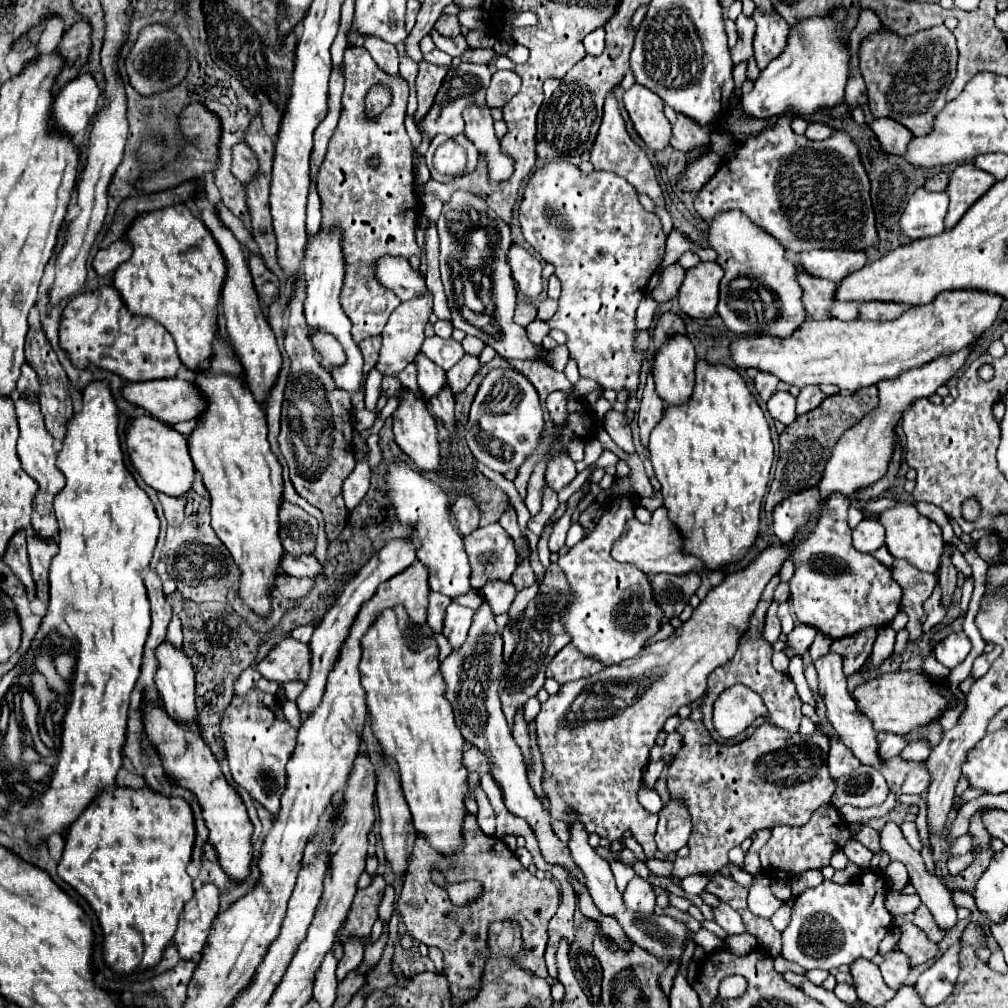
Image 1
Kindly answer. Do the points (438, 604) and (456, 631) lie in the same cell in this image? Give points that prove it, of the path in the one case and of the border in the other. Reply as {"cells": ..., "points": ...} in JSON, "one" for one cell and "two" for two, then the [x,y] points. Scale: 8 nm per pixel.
{"cells":"two","points":[[442,633],[443,622],[445,621],[445,612],[448,608],[448,605],[450,605],[452,601]]}

